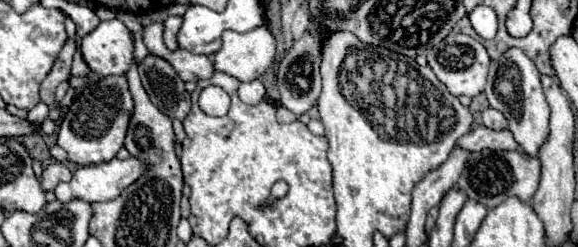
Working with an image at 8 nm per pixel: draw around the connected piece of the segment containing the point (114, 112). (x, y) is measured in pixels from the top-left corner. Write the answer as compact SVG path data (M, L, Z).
M124 75L104 77L98 83L84 87L64 115L58 131L58 145L68 153L68 161L76 165L92 165L114 159L118 149L124 145L130 109L134 109L134 101L130 97Z

